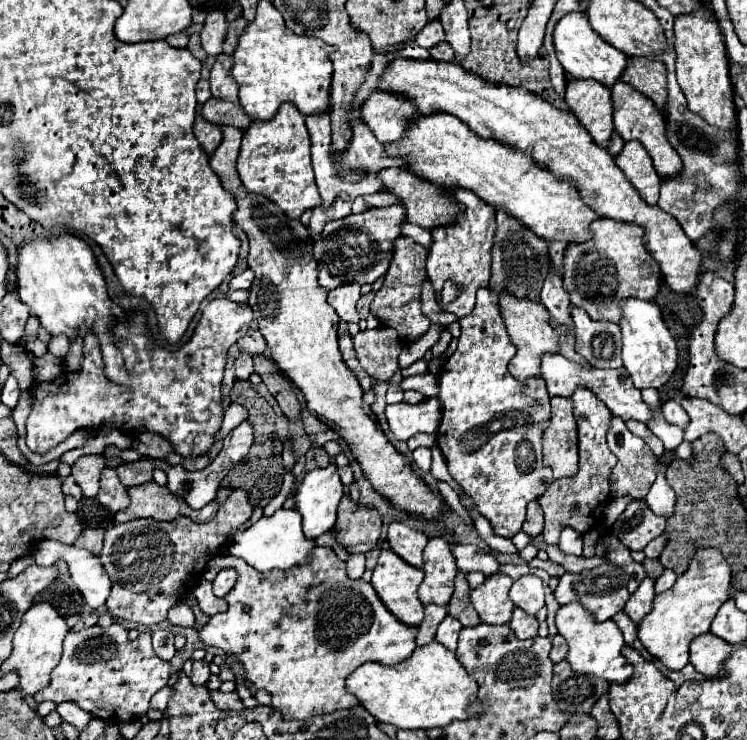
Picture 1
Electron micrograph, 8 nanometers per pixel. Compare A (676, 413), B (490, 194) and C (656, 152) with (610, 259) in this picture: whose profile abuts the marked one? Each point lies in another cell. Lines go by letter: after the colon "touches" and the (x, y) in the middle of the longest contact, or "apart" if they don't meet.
A: apart
B: touches (590, 230)
C: apart

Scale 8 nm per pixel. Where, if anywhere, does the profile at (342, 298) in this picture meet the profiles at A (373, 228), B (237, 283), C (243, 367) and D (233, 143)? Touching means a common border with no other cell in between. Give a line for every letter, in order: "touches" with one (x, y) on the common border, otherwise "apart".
A: touches (345, 283)
B: apart
C: apart
D: touches (333, 307)

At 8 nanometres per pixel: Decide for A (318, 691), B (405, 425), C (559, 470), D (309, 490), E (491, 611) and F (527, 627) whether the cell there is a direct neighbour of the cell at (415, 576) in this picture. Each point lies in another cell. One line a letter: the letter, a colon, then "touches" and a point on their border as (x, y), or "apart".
A: touches (388, 609)
B: apart
C: apart
D: apart
E: apart
F: apart

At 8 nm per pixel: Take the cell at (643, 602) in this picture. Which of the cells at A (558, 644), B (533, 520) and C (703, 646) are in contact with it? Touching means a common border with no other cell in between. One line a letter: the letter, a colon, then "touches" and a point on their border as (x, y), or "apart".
A: apart
B: apart
C: apart

